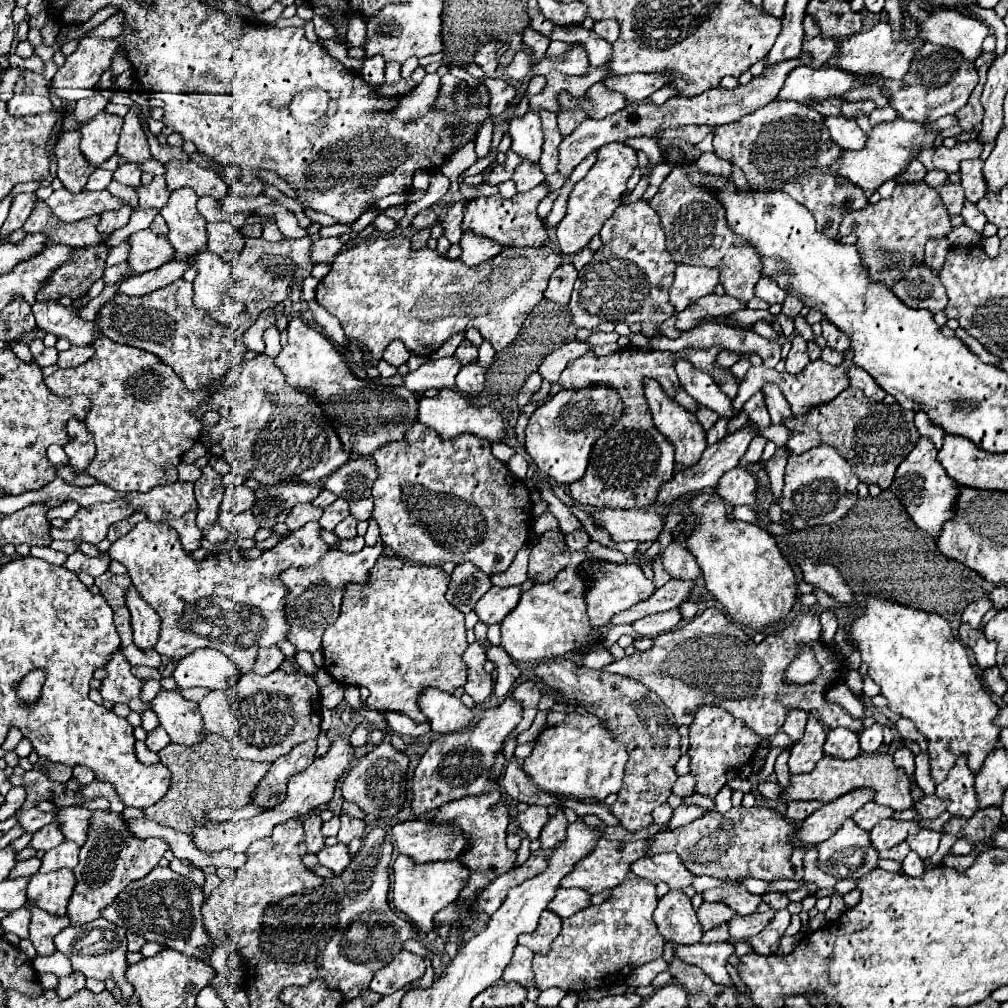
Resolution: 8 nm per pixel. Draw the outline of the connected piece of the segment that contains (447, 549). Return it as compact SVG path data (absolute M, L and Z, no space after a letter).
M415 422L403 442L391 442L377 448L373 454L379 478L373 484L375 510L373 518L379 524L383 542L399 556L419 562L441 566L445 562L463 564L471 562L483 574L493 576L505 572L517 550L529 538L529 510L531 498L525 480L513 476L509 468L491 454L491 442L477 436L457 436L443 440L433 428Z

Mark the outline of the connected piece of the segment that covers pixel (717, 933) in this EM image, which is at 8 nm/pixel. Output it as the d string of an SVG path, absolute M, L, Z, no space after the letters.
M721 924L719 928L705 932L701 942L727 942L727 940L729 940L729 928L727 928L727 924Z

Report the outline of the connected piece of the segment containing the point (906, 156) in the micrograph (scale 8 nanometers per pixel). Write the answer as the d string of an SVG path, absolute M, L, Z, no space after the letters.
M901 118L893 122L881 122L873 126L873 130L867 134L867 144L863 146L863 150L859 152L845 150L839 162L831 164L831 172L835 172L835 176L847 178L851 184L857 184L863 190L877 190L883 182L893 180L901 172L905 162L917 158L917 154L923 148L933 148L935 136L937 132L923 130L923 124L919 122L907 122Z

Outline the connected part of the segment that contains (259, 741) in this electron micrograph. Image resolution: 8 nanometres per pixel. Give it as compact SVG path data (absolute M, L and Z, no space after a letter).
M275 670L267 676L257 676L255 672L243 674L241 682L237 684L235 692L227 694L227 690L213 690L209 692L201 702L199 702L203 720L205 720L205 728L209 732L221 734L225 736L233 750L237 752L239 758L243 760L259 760L259 762L275 762L279 756L289 754L297 744L307 742L317 738L317 734L321 732L319 724L321 724L321 716L319 716L319 686L315 682L313 676L295 670L295 672L283 672L283 670Z

